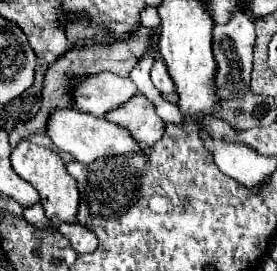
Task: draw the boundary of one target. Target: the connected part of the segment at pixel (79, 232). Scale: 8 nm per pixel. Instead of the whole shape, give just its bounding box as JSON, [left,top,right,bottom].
[58,222,98,254]

